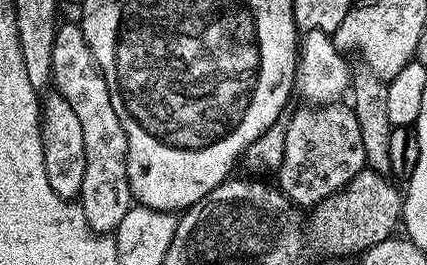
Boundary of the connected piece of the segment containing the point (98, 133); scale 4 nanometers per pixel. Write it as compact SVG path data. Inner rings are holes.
M60 23L53 38L54 91L77 114L81 122L81 134L85 138L85 182L81 182L81 207L87 225L96 234L111 234L118 228L121 218L133 207L133 197L127 173L127 139L125 130L113 110L109 98L109 86L103 71L93 58L90 46L85 42L85 34L78 23Z

